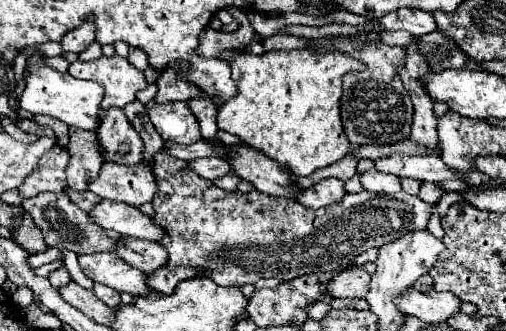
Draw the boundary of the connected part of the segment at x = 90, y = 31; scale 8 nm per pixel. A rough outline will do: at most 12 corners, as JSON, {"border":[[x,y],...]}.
{"border":[[94,25],[78,27],[60,41],[64,53],[80,53],[94,41]]}

